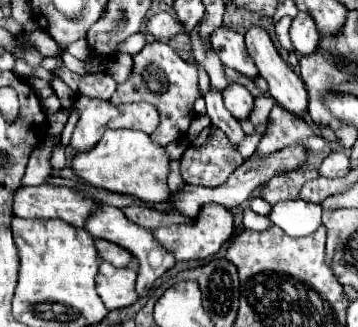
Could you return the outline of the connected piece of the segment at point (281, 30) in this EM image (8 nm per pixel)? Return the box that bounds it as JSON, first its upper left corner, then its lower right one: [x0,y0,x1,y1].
[276,17,294,53]

